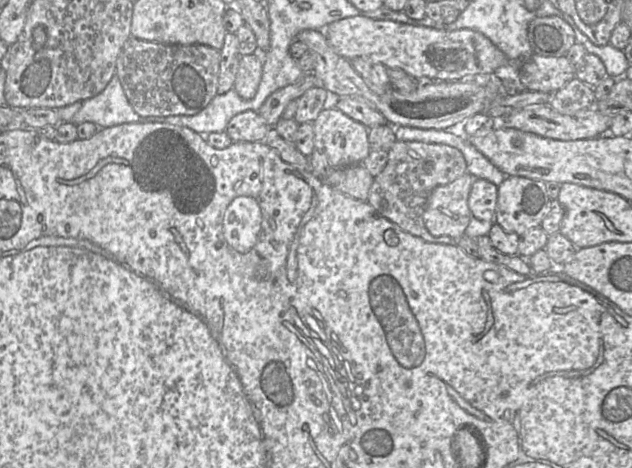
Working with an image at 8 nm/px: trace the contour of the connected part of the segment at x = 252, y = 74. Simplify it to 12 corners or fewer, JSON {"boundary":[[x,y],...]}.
{"boundary":[[256,54],[240,57],[233,88],[252,99],[262,77]]}

